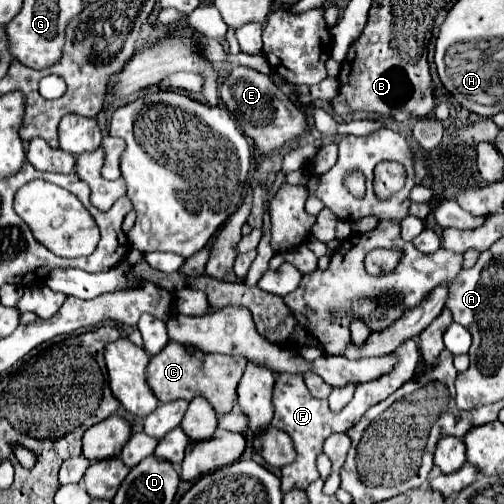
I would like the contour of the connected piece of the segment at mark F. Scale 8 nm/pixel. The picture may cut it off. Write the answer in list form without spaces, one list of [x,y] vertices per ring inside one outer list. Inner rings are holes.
[[[406,340],[398,350],[396,350],[398,358],[400,358],[400,364],[386,376],[378,378],[378,380],[372,380],[372,382],[364,382],[364,384],[358,384],[356,388],[356,394],[354,398],[346,404],[346,408],[342,408],[338,414],[334,414],[330,408],[328,408],[328,400],[318,400],[314,398],[304,380],[302,380],[302,374],[282,374],[282,376],[276,376],[276,386],[274,386],[274,396],[272,396],[272,402],[274,402],[274,420],[272,420],[272,426],[290,434],[290,438],[294,440],[294,448],[298,452],[298,458],[296,462],[290,464],[290,468],[282,468],[282,490],[284,494],[288,490],[294,490],[294,488],[302,488],[306,490],[306,486],[314,480],[320,478],[318,474],[318,468],[316,468],[316,458],[322,454],[322,444],[324,440],[334,434],[334,432],[346,432],[350,426],[354,426],[362,416],[364,412],[382,402],[384,398],[388,398],[394,390],[398,390],[400,386],[404,386],[410,378],[414,378],[416,374],[416,368],[420,364],[420,354],[418,354],[418,344],[414,340]]]

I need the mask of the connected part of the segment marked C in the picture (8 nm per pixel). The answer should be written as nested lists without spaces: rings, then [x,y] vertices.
[[[168,342],[160,354],[152,356],[148,364],[148,386],[160,402],[186,400],[190,402],[196,396],[206,398],[216,414],[226,414],[234,408],[236,386],[244,374],[246,360],[242,356],[226,356],[226,358],[208,358],[206,354],[190,354],[182,344]]]

